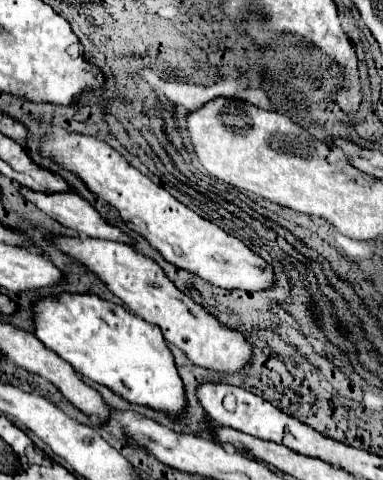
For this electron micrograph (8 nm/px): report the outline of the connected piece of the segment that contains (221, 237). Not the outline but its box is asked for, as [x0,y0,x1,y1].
[40,128,276,292]

